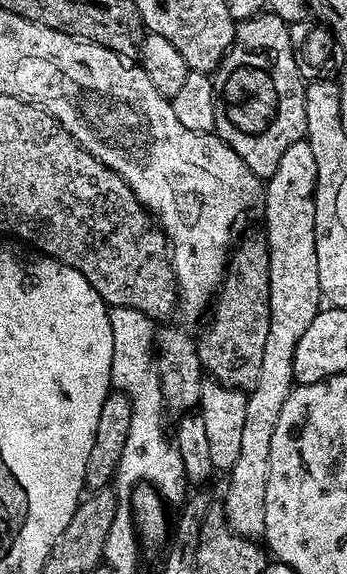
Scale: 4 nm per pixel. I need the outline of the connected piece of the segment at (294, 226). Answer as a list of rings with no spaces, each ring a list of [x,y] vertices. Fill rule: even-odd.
[[[305,140],[284,148],[284,156],[280,156],[276,172],[272,172],[272,176],[264,182],[264,201],[260,210],[266,213],[264,237],[270,249],[268,340],[264,343],[260,376],[256,376],[256,384],[246,394],[240,453],[236,464],[228,472],[230,483],[226,486],[226,502],[224,501],[226,523],[240,536],[251,540],[261,539],[266,533],[264,496],[268,484],[272,432],[276,432],[276,420],[280,420],[280,408],[284,408],[284,400],[288,400],[296,385],[292,372],[296,344],[300,344],[300,336],[304,336],[308,324],[312,324],[324,302],[320,288],[320,268],[316,268],[314,189],[317,183],[316,155],[312,152],[312,144]]]

